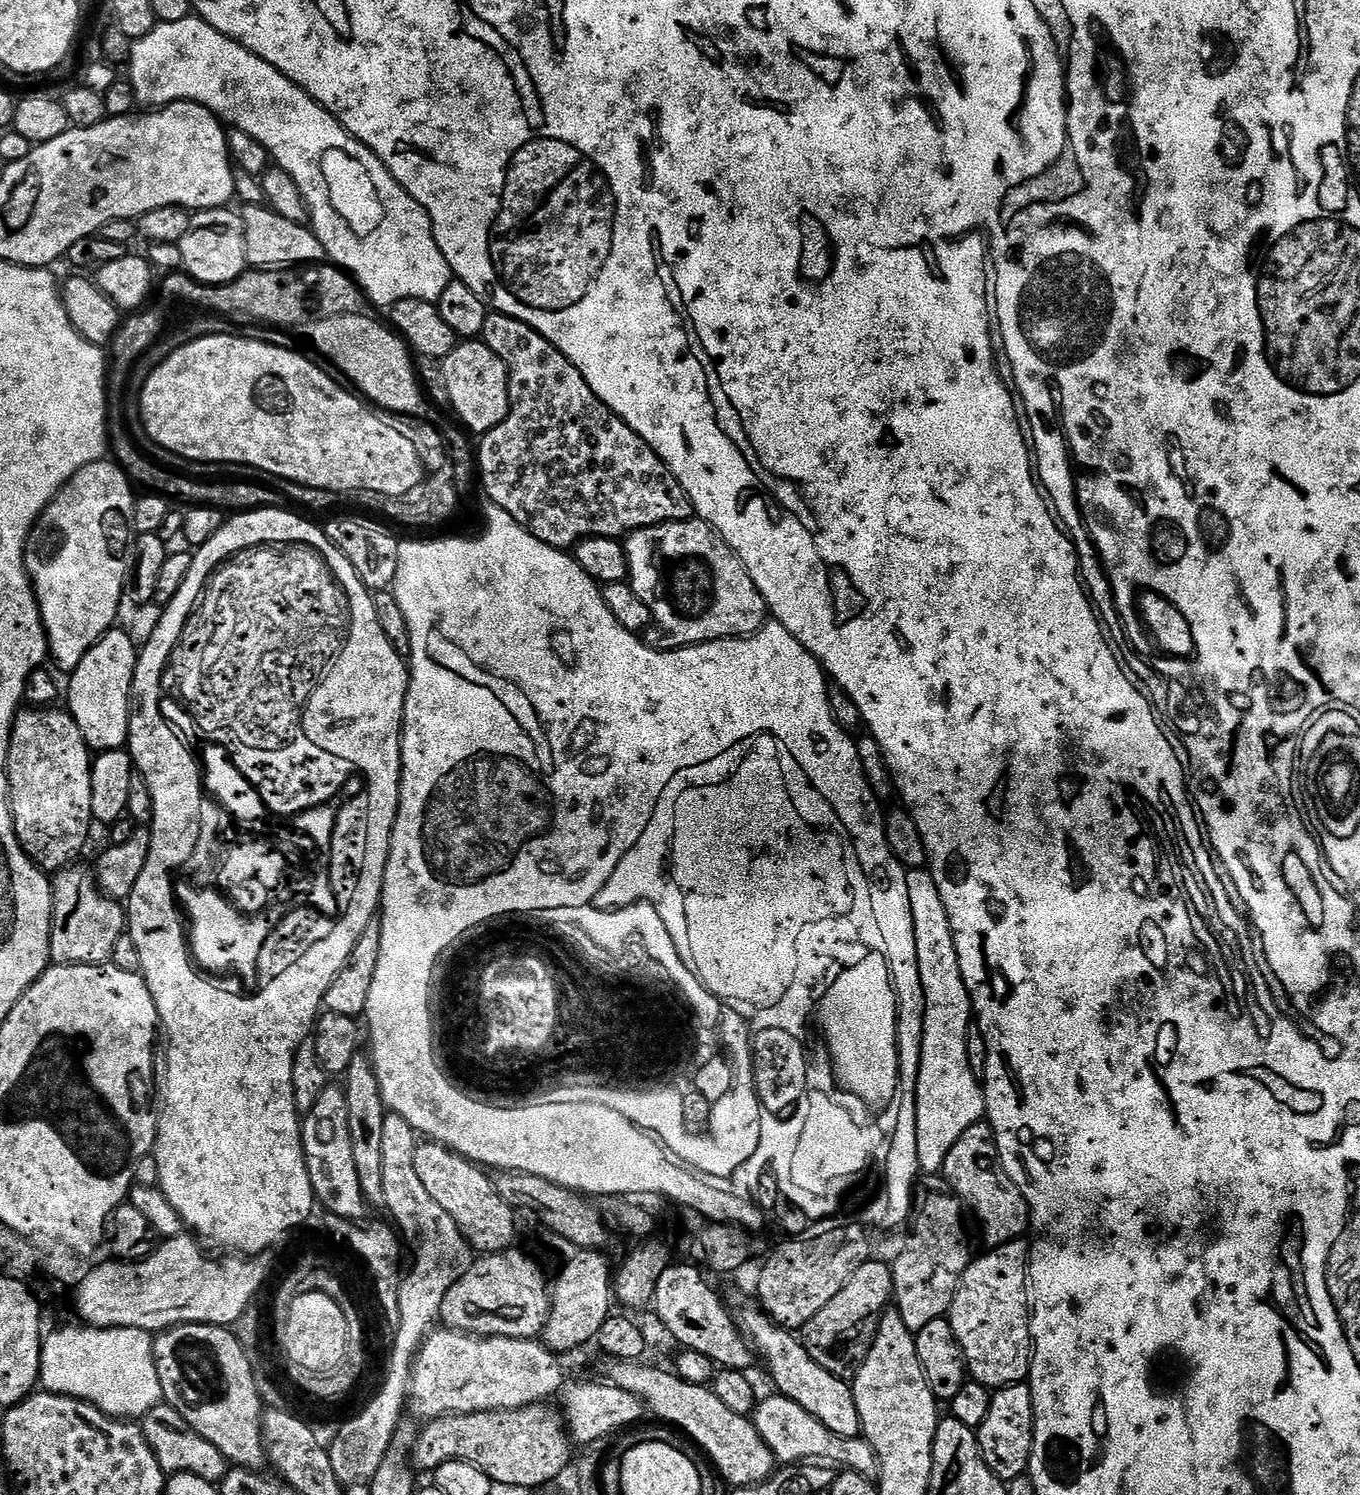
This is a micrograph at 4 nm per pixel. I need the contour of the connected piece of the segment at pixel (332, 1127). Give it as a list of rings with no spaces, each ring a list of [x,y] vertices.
[[[328,1084],[313,1108],[305,1113],[301,1123],[301,1140],[313,1197],[317,1203],[322,1203],[326,1212],[333,1216],[361,1221],[368,1206],[361,1190],[358,1170],[355,1169],[354,1154],[351,1153],[347,1103],[339,1085]]]

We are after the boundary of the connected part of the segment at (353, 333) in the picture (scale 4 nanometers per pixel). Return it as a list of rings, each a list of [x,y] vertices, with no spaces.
[[[371,315],[331,316],[305,324],[302,335],[341,372],[341,377],[349,376],[377,409],[401,412],[407,418],[427,417],[429,405],[416,374],[413,353],[387,323],[379,324],[372,319]]]

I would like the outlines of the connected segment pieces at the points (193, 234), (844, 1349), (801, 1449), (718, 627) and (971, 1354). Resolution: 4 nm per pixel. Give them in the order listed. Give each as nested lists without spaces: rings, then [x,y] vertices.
[[[231,207],[206,208],[192,216],[190,230],[180,239],[183,271],[200,284],[229,284],[249,267],[246,254],[246,230],[244,218],[239,211],[231,212]]]
[[[875,1258],[865,1260],[854,1274],[850,1274],[850,1282],[846,1282],[846,1286],[842,1286],[842,1290],[838,1290],[838,1294],[804,1324],[802,1343],[810,1358],[838,1379],[851,1381],[862,1362],[866,1362],[866,1354],[870,1354],[870,1346],[874,1346],[880,1317],[893,1300],[891,1267]]]
[[[771,1394],[759,1401],[754,1413],[754,1423],[758,1434],[781,1465],[799,1464],[801,1462],[823,1462],[840,1470],[857,1472],[869,1478],[875,1477],[880,1470],[880,1463],[874,1454],[874,1446],[863,1435],[854,1438],[842,1438],[834,1434],[814,1414],[802,1410],[798,1402],[779,1394]]]
[[[693,518],[691,520],[677,520],[675,524],[655,524],[652,528],[639,528],[638,531],[627,537],[626,547],[628,549],[628,575],[632,589],[636,591],[638,598],[642,598],[642,602],[646,602],[646,606],[650,606],[650,614],[655,624],[646,633],[647,643],[651,644],[653,648],[671,650],[674,648],[689,648],[691,644],[705,644],[711,640],[743,638],[759,632],[764,627],[766,623],[766,605],[758,586],[754,586],[746,566],[737,558],[736,551],[720,537],[720,533],[711,524],[706,524],[699,518]]]
[[[1023,1239],[1011,1240],[997,1248],[987,1249],[983,1254],[969,1263],[968,1269],[964,1271],[960,1278],[960,1287],[956,1289],[954,1298],[952,1299],[952,1307],[950,1309],[950,1319],[952,1321],[952,1329],[958,1338],[960,1348],[964,1351],[964,1362],[968,1366],[968,1376],[977,1384],[984,1384],[988,1389],[995,1390],[997,1388],[1005,1388],[1011,1384],[1023,1384],[1029,1379],[1030,1365],[1032,1363],[1032,1325],[1030,1323],[1030,1296],[1029,1296],[1029,1282],[1028,1282],[1028,1254],[1030,1248]]]

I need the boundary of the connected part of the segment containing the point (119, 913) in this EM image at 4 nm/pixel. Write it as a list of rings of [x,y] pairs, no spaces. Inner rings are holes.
[[[80,867],[61,868],[52,880],[52,960],[58,964],[107,964],[119,936],[126,932],[126,908],[101,892],[91,867]]]

